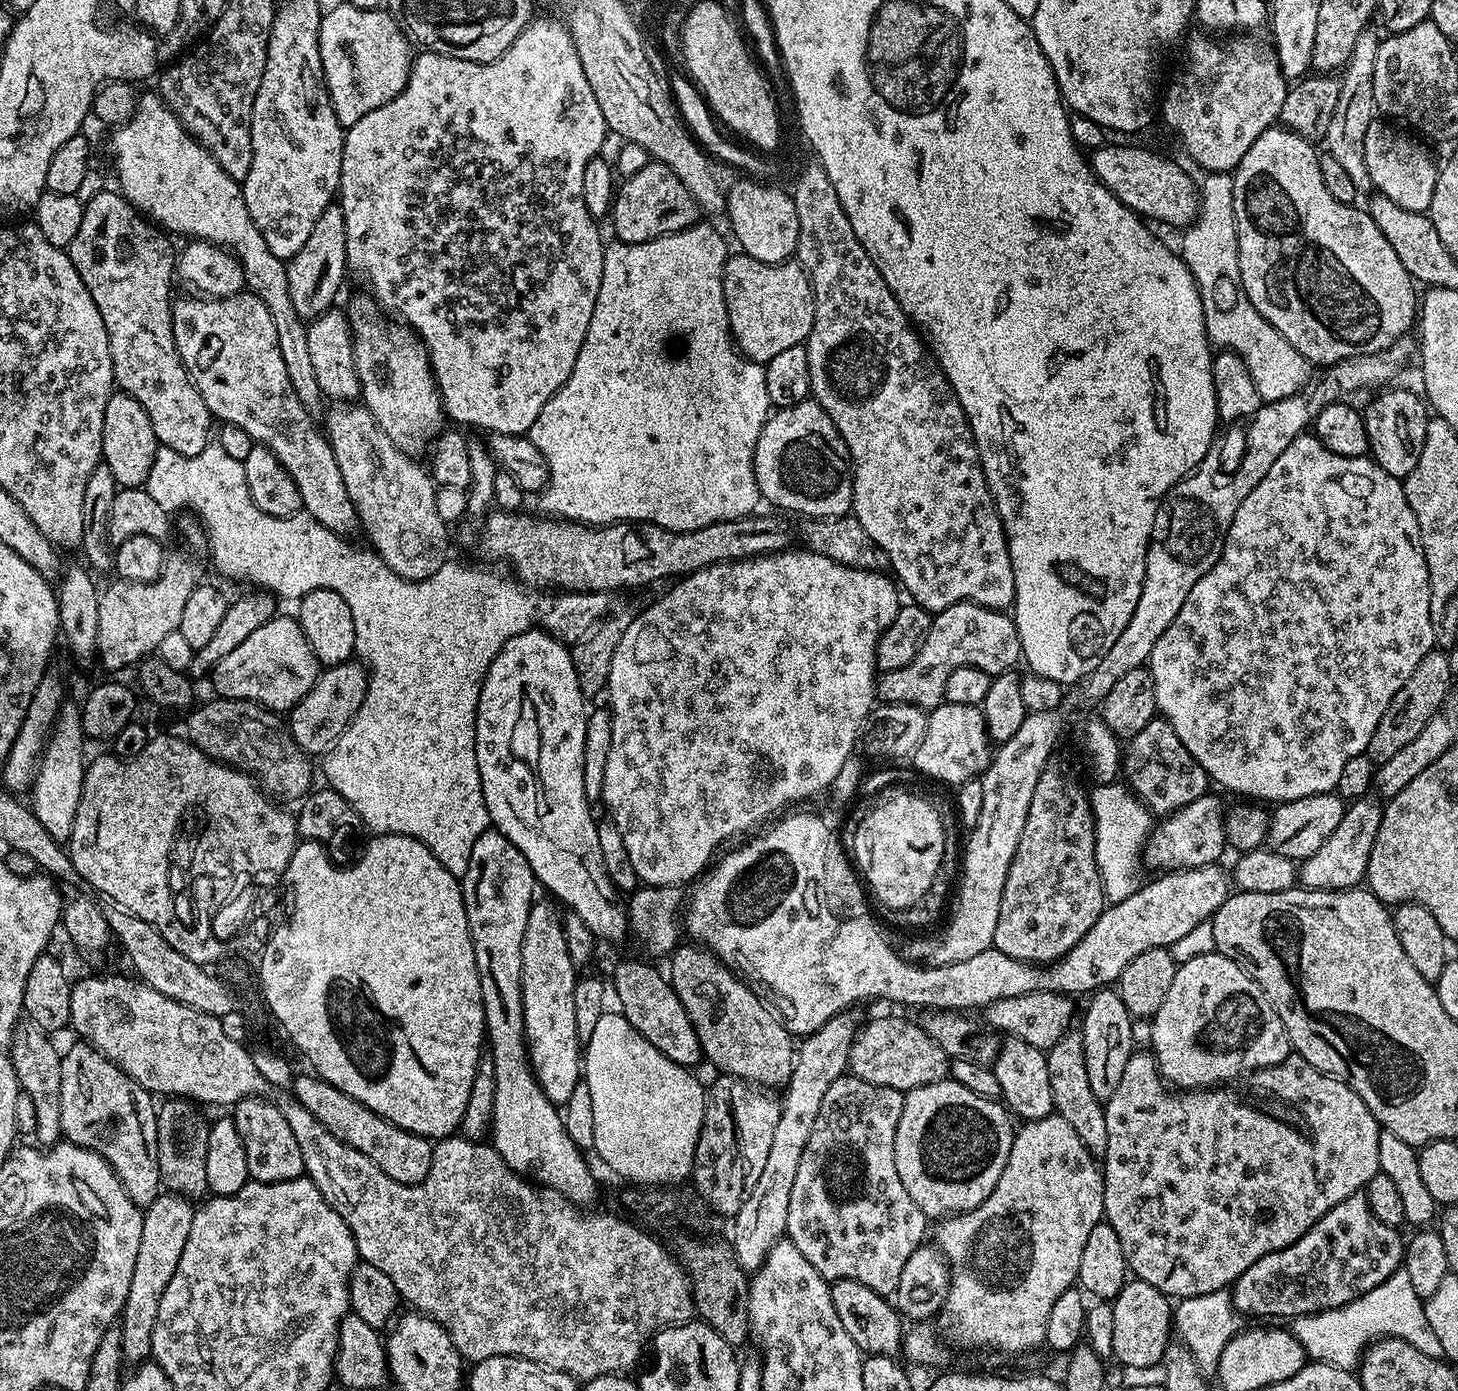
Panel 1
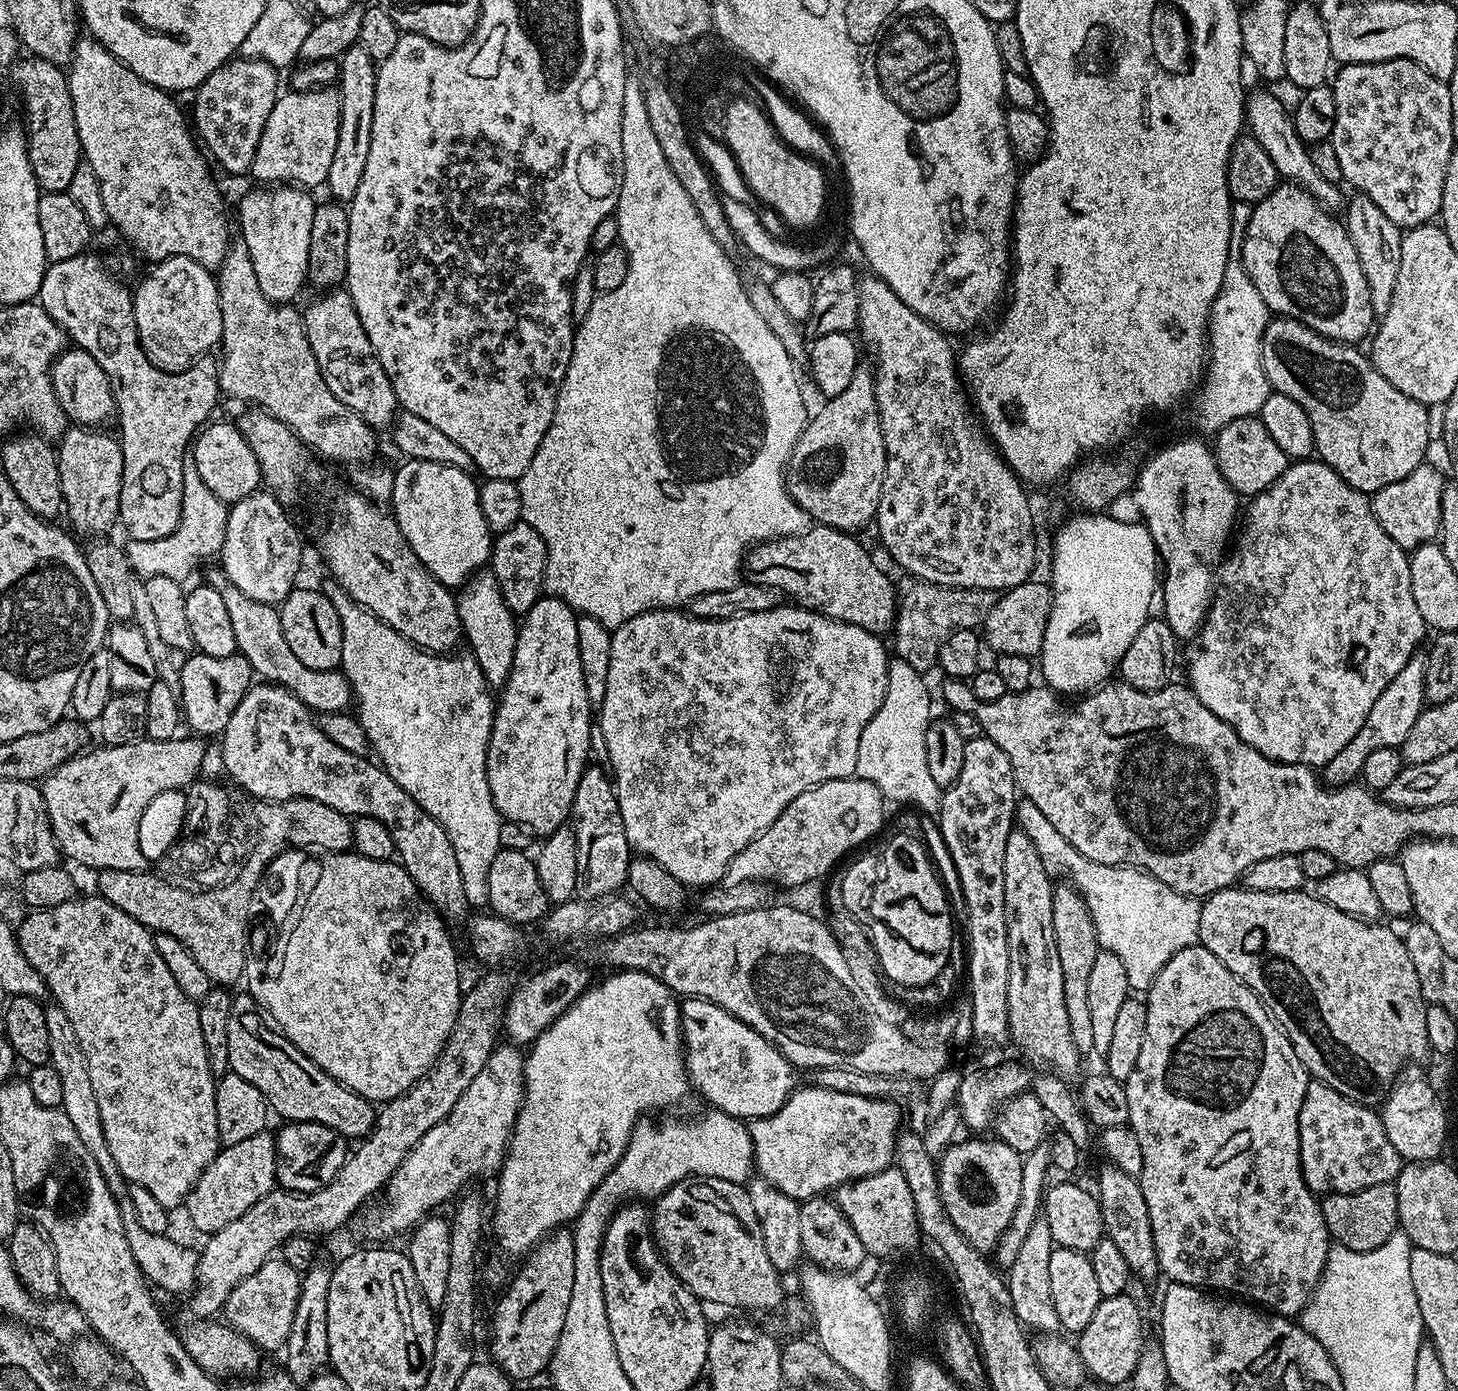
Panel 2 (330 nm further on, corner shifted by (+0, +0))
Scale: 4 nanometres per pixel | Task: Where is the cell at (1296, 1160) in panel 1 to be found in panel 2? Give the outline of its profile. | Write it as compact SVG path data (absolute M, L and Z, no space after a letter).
M1319 1082L1309 1083L1304 1101L1300 1107L1300 1113L1296 1118L1296 1134L1300 1139L1300 1173L1304 1175L1304 1184L1313 1194L1331 1194L1333 1192L1357 1192L1358 1190L1366 1190L1370 1186L1378 1186L1379 1184L1391 1184L1395 1181L1397 1174L1400 1173L1402 1161L1398 1150L1394 1150L1394 1146L1388 1141L1388 1130L1384 1127L1384 1121L1379 1115L1375 1116L1373 1109L1367 1104L1359 1104L1350 1098L1346 1098L1342 1094L1338 1094L1338 1090L1334 1090L1328 1084Z

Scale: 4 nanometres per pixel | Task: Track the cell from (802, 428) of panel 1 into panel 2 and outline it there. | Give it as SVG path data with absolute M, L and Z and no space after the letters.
M857 378L842 390L842 394L831 397L804 425L802 434L792 447L782 473L784 486L790 498L817 525L838 528L842 532L855 533L855 528L864 528L876 518L876 507L884 481L884 439L880 433L880 415L876 410L876 395L871 379Z

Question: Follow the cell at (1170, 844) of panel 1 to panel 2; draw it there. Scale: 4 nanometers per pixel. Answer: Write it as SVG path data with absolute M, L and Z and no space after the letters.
M1423 655L1412 656L1410 662L1406 662L1406 666L1402 666L1400 673L1392 679L1390 686L1386 686L1386 690L1382 690L1382 694L1378 694L1378 702L1374 702L1370 714L1366 714L1366 722L1362 726L1362 730L1358 730L1358 734L1354 734L1354 738L1350 738L1350 742L1346 742L1346 746L1342 746L1342 750L1338 750L1338 754L1334 754L1332 761L1323 765L1322 772L1324 772L1325 780L1323 783L1325 785L1332 788L1351 785L1361 775L1363 763L1370 754L1387 748L1399 749L1403 744L1406 734L1410 734L1410 726L1414 726L1414 722L1420 717L1426 704L1424 661Z

